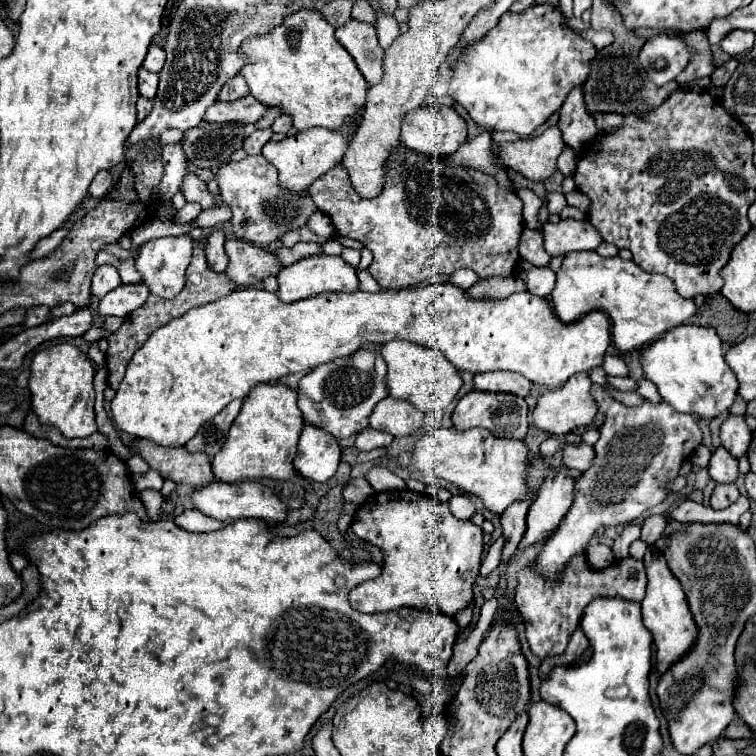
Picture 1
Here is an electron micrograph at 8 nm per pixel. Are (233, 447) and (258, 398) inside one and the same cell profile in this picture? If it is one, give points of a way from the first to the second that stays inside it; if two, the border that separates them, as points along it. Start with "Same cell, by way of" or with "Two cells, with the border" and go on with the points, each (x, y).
Same cell, by way of (263, 418)

